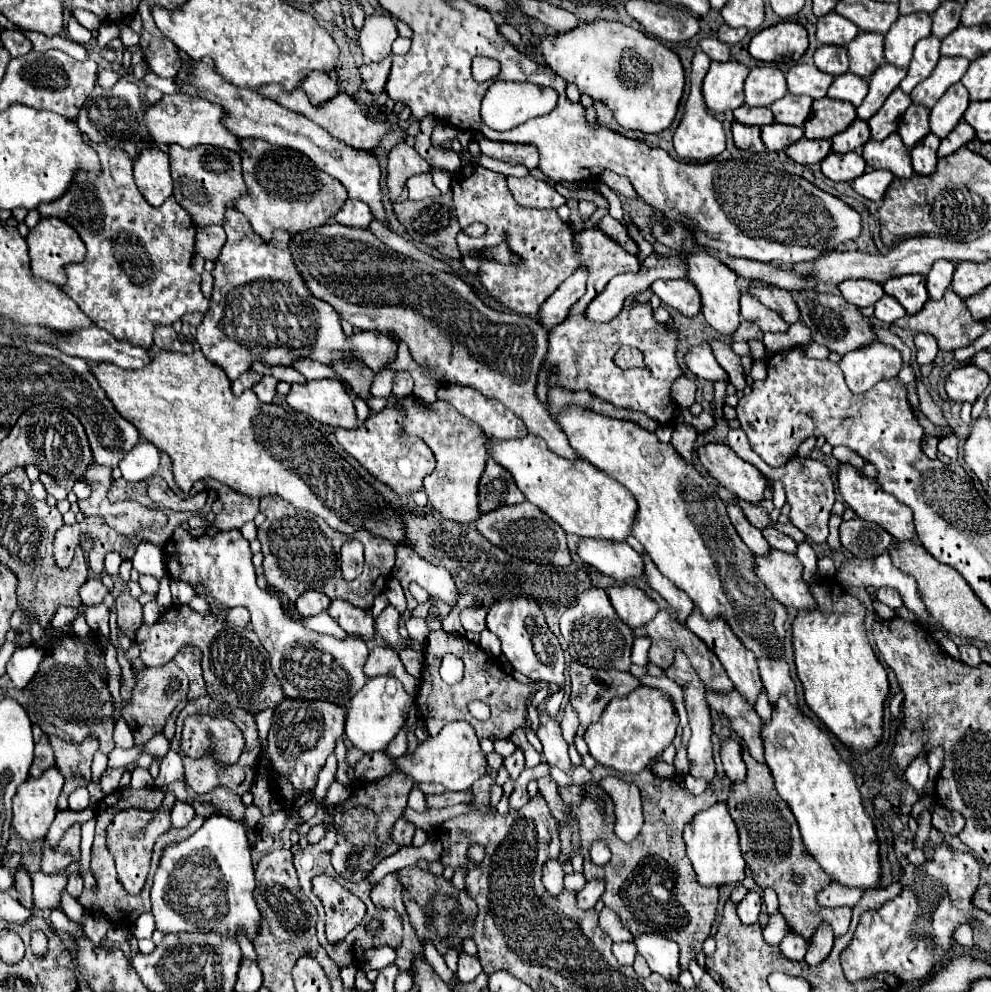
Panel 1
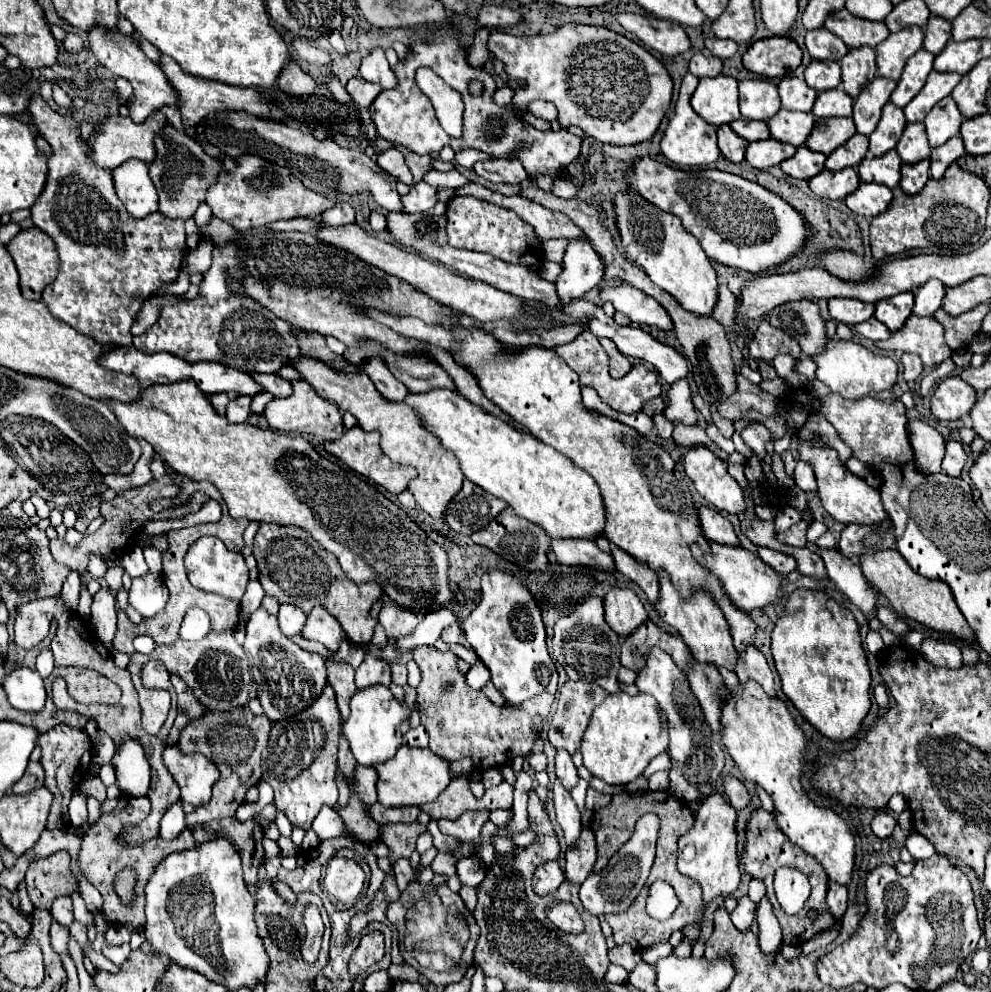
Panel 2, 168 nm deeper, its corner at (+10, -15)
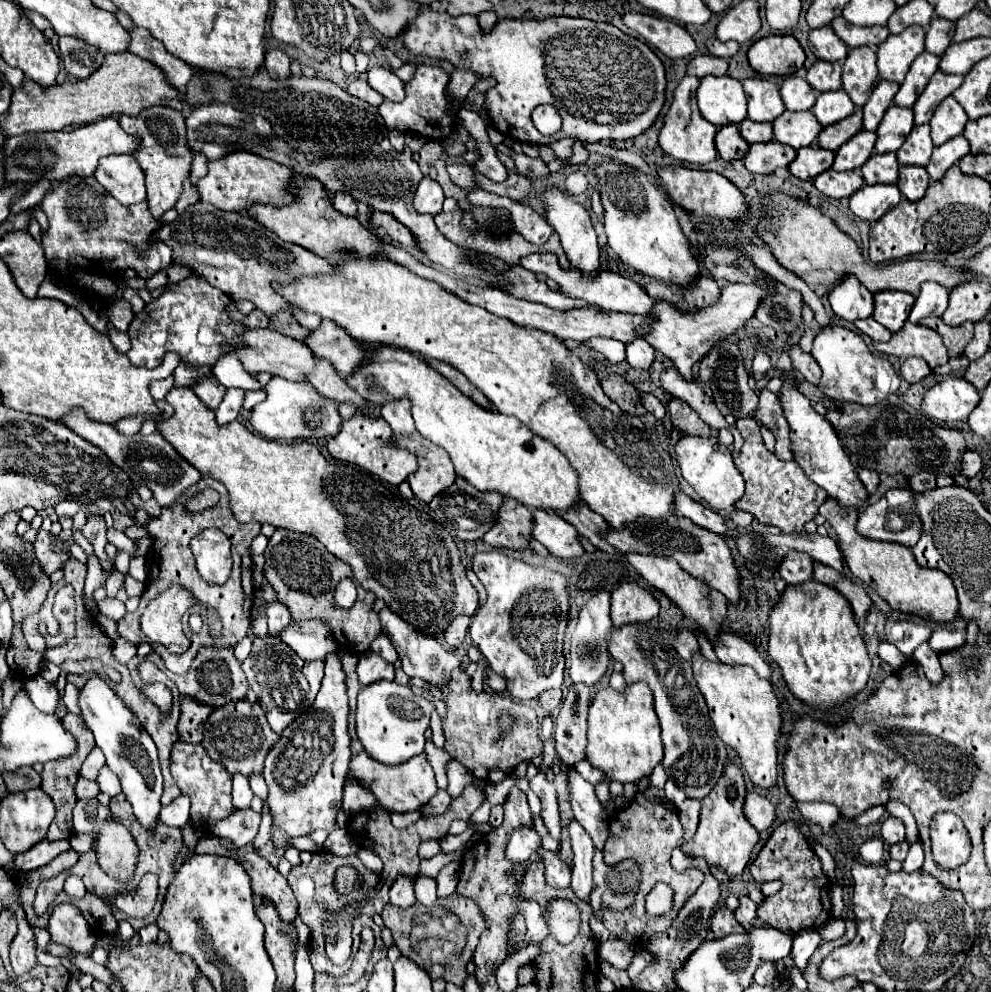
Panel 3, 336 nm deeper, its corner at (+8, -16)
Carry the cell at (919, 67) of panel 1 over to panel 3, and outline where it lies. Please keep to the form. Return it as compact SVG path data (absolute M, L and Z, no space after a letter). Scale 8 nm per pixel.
M923 52L917 56L917 60L911 64L899 92L895 94L895 104L911 108L917 100L917 96L925 90L929 78L939 68L939 56L933 56L931 52Z

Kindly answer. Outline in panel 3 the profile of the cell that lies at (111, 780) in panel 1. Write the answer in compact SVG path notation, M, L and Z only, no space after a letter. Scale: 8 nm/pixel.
M79 778L75 792L77 792L77 798L97 798L99 796L99 784L97 784L97 780Z

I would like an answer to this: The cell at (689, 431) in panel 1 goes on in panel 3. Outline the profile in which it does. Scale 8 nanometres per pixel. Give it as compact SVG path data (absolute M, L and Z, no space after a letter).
M671 400L669 406L669 416L671 416L671 422L673 426L681 432L681 434L689 434L689 436L709 436L711 430L709 426L699 418L699 414L689 406L685 404L683 400Z

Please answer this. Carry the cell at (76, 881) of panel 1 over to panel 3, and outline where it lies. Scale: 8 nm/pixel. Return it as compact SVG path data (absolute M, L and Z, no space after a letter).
M63 902L53 908L47 930L53 942L73 948L75 952L85 954L85 956L91 952L93 942L95 942L95 934L91 932L87 920L69 902Z

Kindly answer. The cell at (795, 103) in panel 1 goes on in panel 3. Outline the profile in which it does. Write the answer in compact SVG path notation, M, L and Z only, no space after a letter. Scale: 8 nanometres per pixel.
M785 110L779 118L775 118L773 128L775 128L775 140L799 150L803 146L809 146L823 126L817 122L813 112Z

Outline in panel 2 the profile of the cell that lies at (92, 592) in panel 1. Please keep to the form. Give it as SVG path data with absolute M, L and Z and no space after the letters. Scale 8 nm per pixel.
M103 585L97 595L93 595L91 623L101 641L113 641L115 631L117 631L117 627L115 627L115 623L117 623L115 595L107 585Z

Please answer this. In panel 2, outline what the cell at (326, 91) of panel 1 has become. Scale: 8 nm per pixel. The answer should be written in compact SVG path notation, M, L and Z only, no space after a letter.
M289 61L277 77L277 87L295 95L305 95L315 89L315 81L295 61Z

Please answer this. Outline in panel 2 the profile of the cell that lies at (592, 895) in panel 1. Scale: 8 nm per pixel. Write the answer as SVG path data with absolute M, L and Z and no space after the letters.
M653 813L643 815L637 825L635 833L631 839L609 859L607 867L599 873L591 873L583 883L581 883L581 903L583 907L593 913L593 915L607 915L607 913L623 913L631 907L639 891L643 889L649 869L655 859L655 841L657 841L657 831L659 831L659 819Z

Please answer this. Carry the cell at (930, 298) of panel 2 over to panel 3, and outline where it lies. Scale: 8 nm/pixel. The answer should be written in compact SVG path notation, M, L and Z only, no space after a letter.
M927 282L921 284L921 292L915 298L913 310L909 314L909 322L919 322L927 316L941 316L947 308L947 298L949 298L949 290L943 288L937 282Z

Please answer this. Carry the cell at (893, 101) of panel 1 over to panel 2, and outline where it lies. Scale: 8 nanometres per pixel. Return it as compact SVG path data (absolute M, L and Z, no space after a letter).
M887 103L883 107L883 117L881 117L877 129L869 135L869 151L875 157L881 157L889 149L895 149L897 141L903 135L905 125L907 125L907 119L905 119L903 109L895 107L893 103Z

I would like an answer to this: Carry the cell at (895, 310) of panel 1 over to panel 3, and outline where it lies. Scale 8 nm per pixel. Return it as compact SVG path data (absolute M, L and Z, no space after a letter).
M875 318L857 320L855 326L857 326L863 334L867 334L871 340L877 340L877 342L887 342L887 340L891 340L891 332L889 332L883 324L879 324Z

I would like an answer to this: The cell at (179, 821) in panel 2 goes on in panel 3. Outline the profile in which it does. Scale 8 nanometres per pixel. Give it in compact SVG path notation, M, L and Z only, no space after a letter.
M179 796L169 806L161 808L159 818L167 826L183 828L189 822L189 800L187 800L187 796Z

